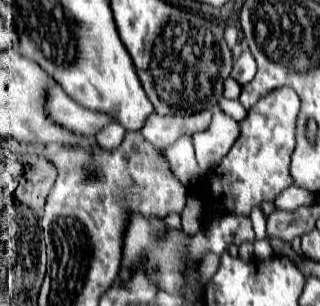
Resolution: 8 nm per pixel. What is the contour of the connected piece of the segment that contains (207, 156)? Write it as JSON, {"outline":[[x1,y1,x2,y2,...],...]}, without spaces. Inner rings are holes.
{"outline":[[216,106,216,110,220,112,214,112,208,130,192,136,196,160,204,172,218,166,240,136,240,124,226,112,222,112,220,106]]}

